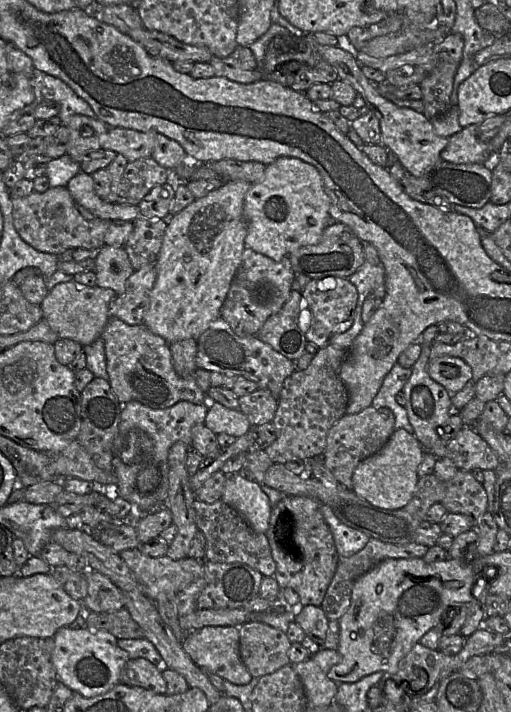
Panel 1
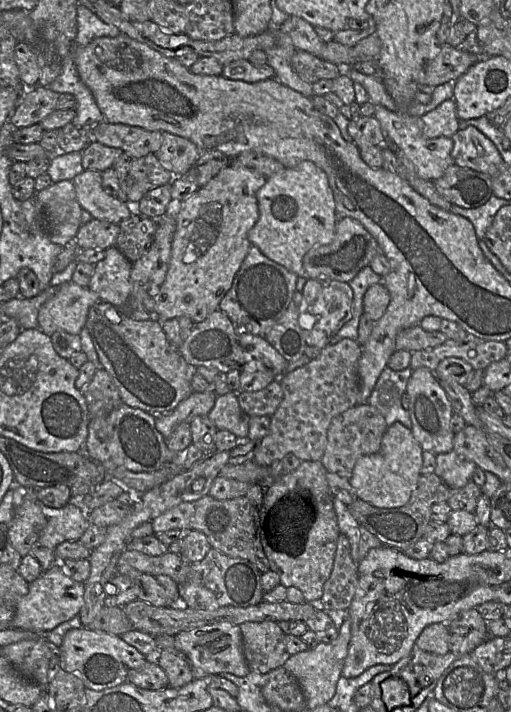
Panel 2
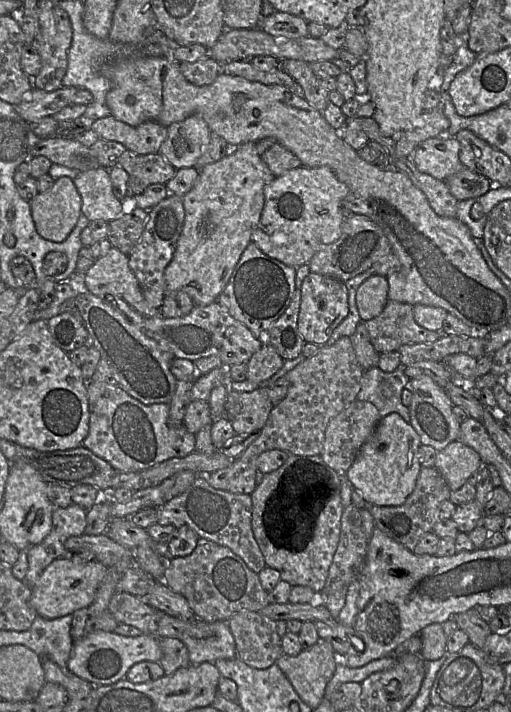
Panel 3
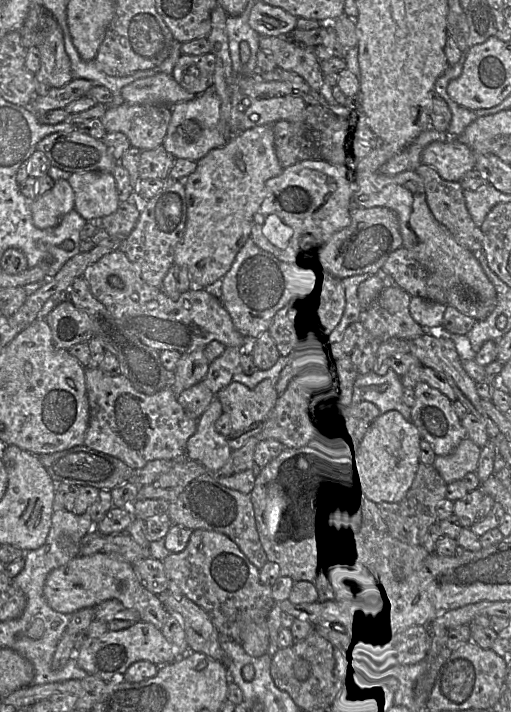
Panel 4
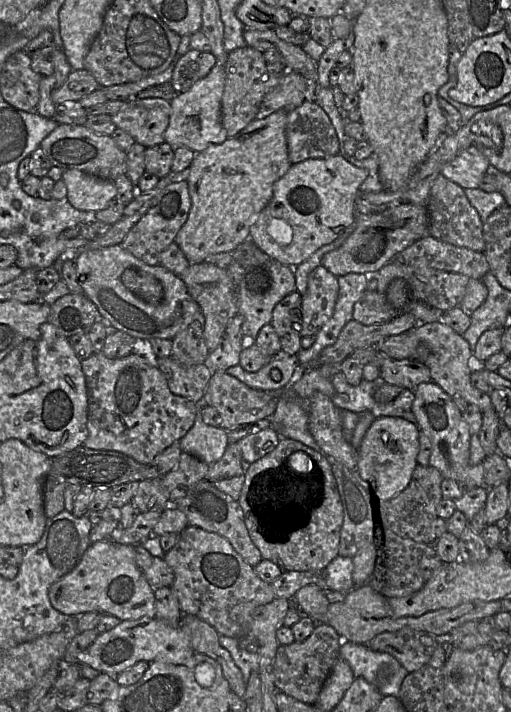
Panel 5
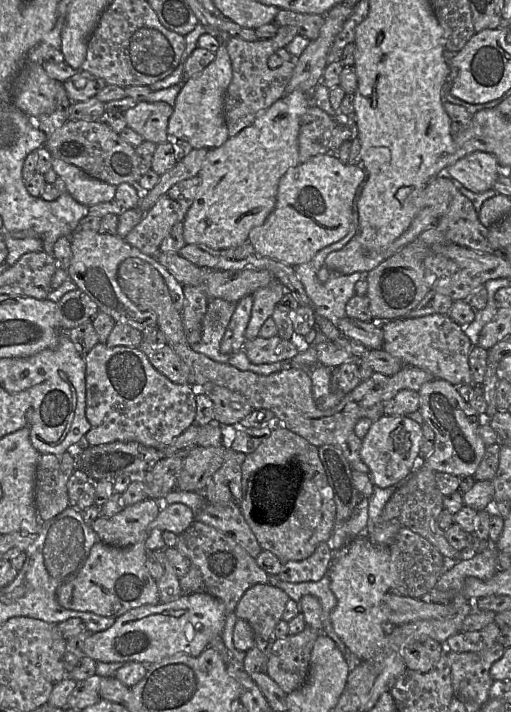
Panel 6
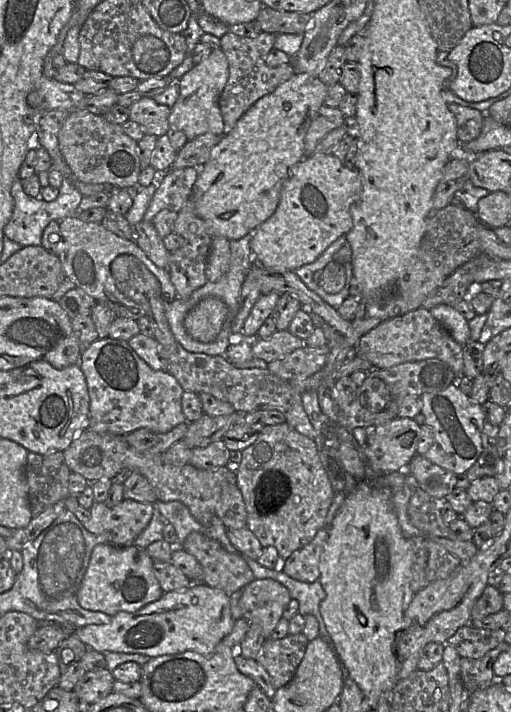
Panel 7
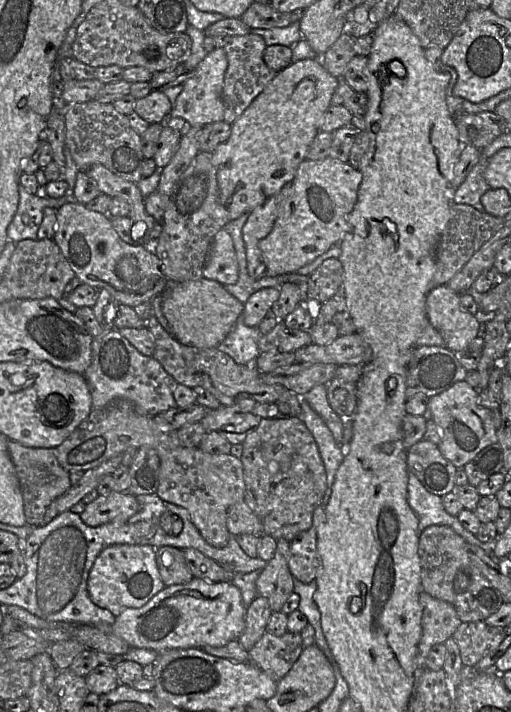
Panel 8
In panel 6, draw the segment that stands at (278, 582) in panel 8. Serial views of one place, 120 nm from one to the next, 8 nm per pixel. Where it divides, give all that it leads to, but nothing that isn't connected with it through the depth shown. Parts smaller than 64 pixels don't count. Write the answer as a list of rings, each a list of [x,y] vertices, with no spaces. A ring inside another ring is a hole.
[[[256,584],[245,591],[237,606],[237,619],[249,623],[254,633],[256,646],[263,653],[263,667],[266,673],[268,658],[276,640],[274,630],[284,613],[288,595],[270,584]]]

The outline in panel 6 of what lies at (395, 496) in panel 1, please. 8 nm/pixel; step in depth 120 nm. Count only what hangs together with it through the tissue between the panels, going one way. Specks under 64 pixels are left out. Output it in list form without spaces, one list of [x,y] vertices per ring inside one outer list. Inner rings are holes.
[[[382,416],[373,421],[362,439],[360,457],[369,468],[374,486],[388,488],[403,484],[420,462],[419,453],[423,441],[421,426],[407,416]]]

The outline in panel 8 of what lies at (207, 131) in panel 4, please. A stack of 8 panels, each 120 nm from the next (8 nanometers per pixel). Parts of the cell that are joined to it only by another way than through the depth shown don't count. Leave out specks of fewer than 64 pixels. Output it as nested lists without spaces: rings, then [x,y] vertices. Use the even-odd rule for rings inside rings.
[[[223,48],[213,49],[193,71],[189,71],[190,77],[184,83],[183,90],[178,95],[170,114],[183,118],[194,127],[223,121],[222,89],[227,68],[228,60],[225,50]]]

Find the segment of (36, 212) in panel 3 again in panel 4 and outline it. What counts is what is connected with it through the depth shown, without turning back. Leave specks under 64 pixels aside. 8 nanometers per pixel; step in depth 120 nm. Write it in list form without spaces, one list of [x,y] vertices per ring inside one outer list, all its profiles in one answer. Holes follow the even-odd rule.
[[[57,180],[49,191],[33,200],[33,223],[40,229],[54,227],[65,214],[74,209],[74,205],[75,195],[68,180]]]

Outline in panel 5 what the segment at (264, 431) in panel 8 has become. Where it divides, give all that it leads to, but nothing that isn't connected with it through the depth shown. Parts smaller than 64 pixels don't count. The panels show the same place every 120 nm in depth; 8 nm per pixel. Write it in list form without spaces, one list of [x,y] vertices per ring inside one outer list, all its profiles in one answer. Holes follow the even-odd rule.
[[[281,437],[273,451],[249,464],[244,475],[237,501],[242,508],[249,537],[262,559],[273,562],[282,572],[322,572],[338,556],[339,533],[343,522],[342,505],[327,456],[299,441]],[[295,451],[306,453],[313,463],[308,463],[304,469],[291,468],[285,459]]]

